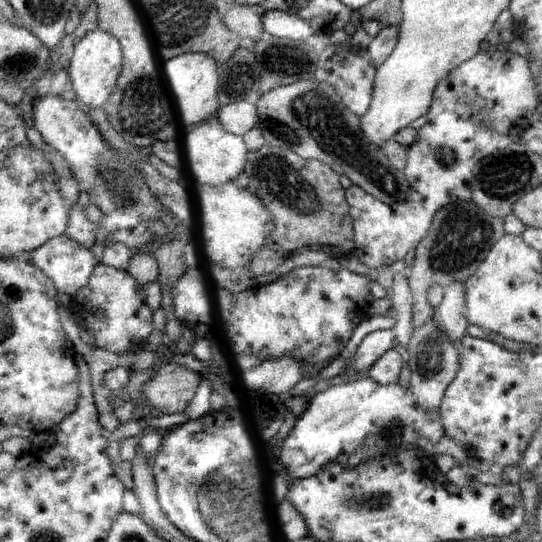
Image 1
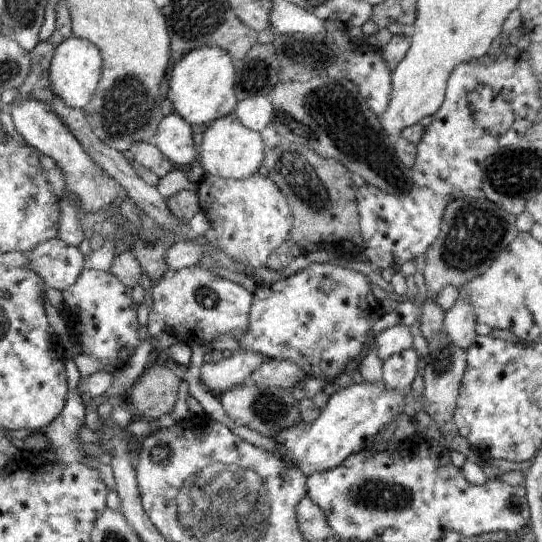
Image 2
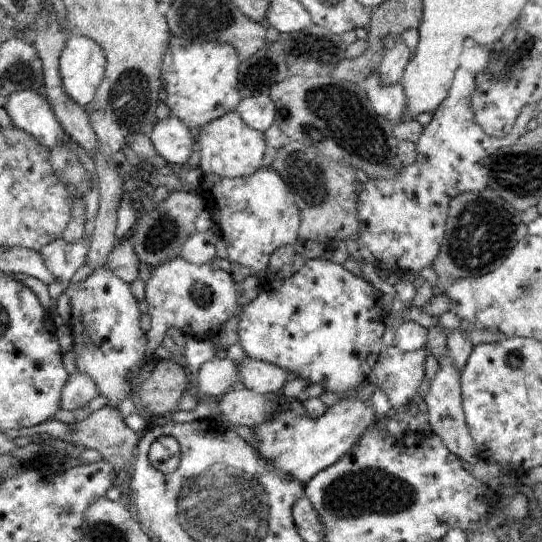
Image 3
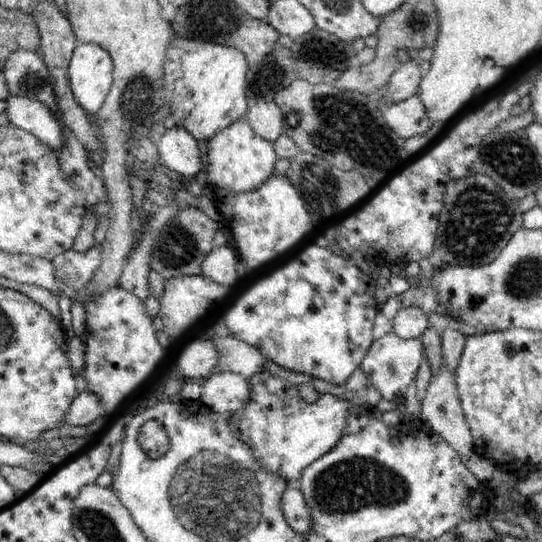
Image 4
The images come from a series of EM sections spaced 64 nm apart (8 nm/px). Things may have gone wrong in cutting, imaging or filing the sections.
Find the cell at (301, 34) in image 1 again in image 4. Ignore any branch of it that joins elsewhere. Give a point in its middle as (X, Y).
(288, 16)

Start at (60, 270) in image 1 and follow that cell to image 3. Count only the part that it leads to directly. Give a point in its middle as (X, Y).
(63, 259)

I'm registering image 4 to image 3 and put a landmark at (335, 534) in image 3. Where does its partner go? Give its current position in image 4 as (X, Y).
(330, 527)

